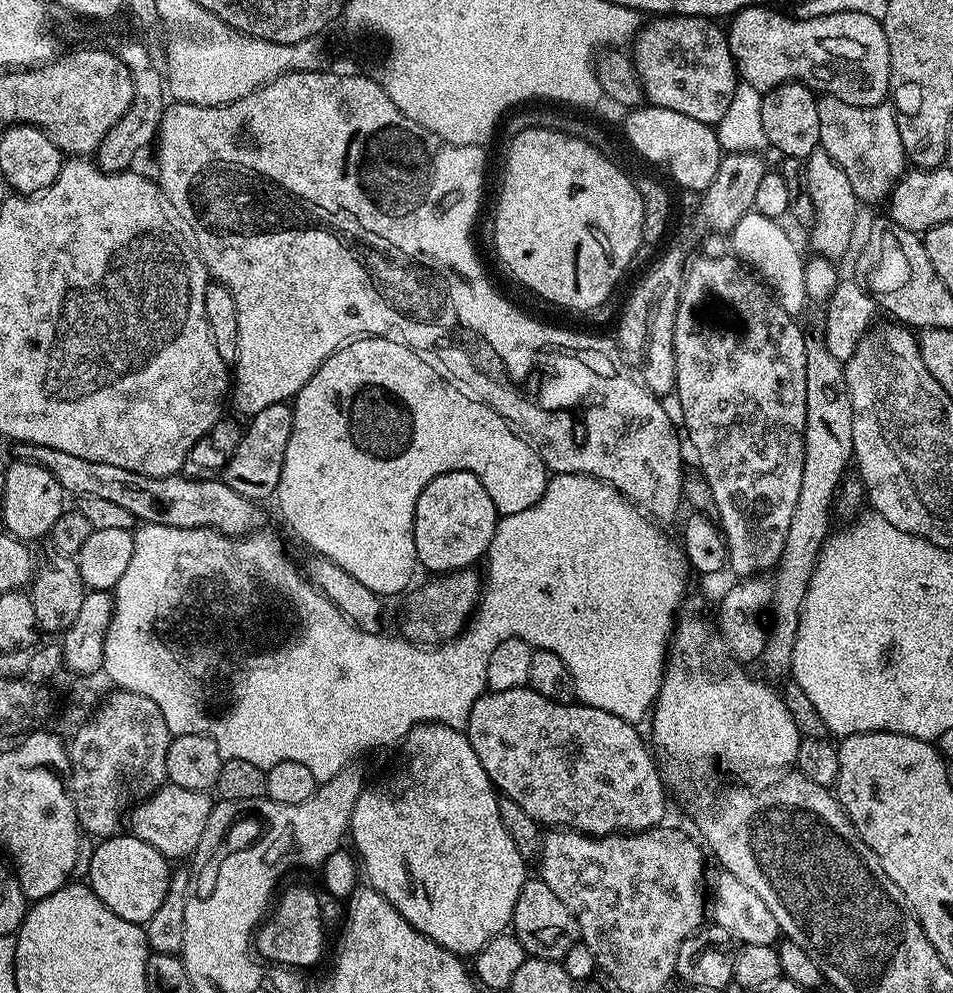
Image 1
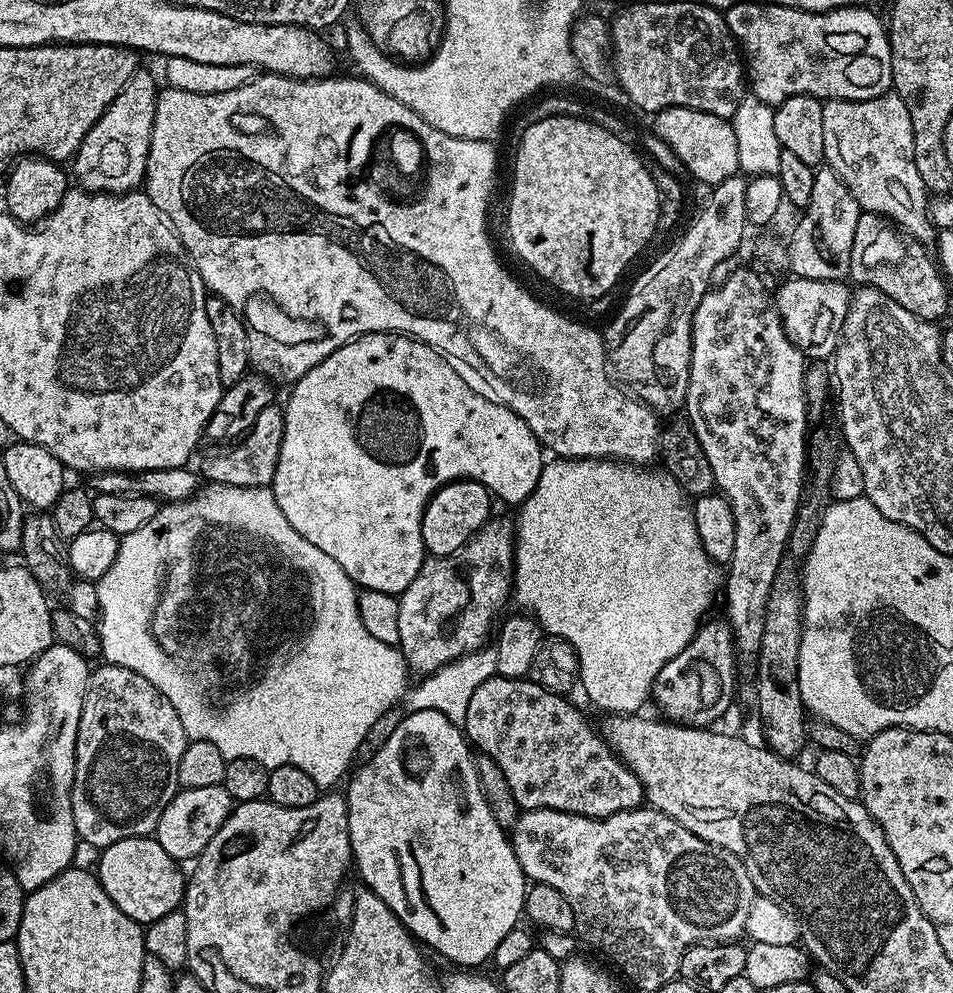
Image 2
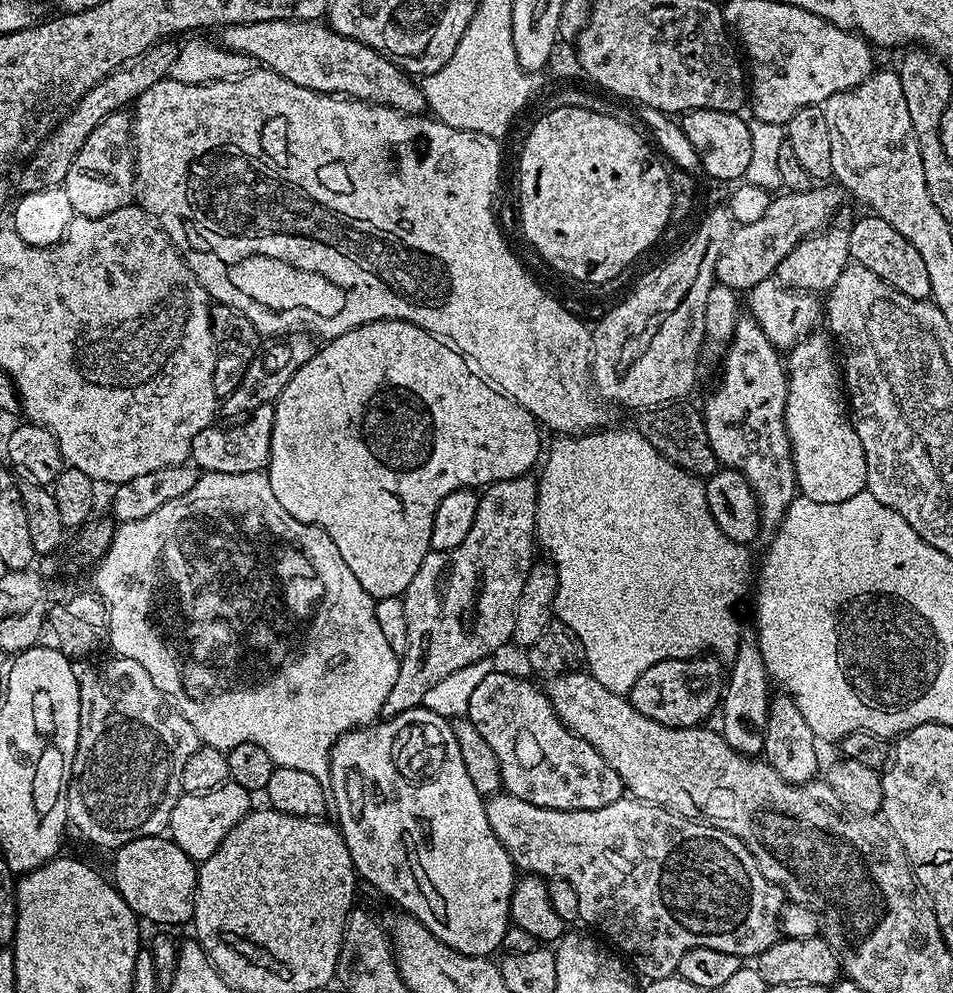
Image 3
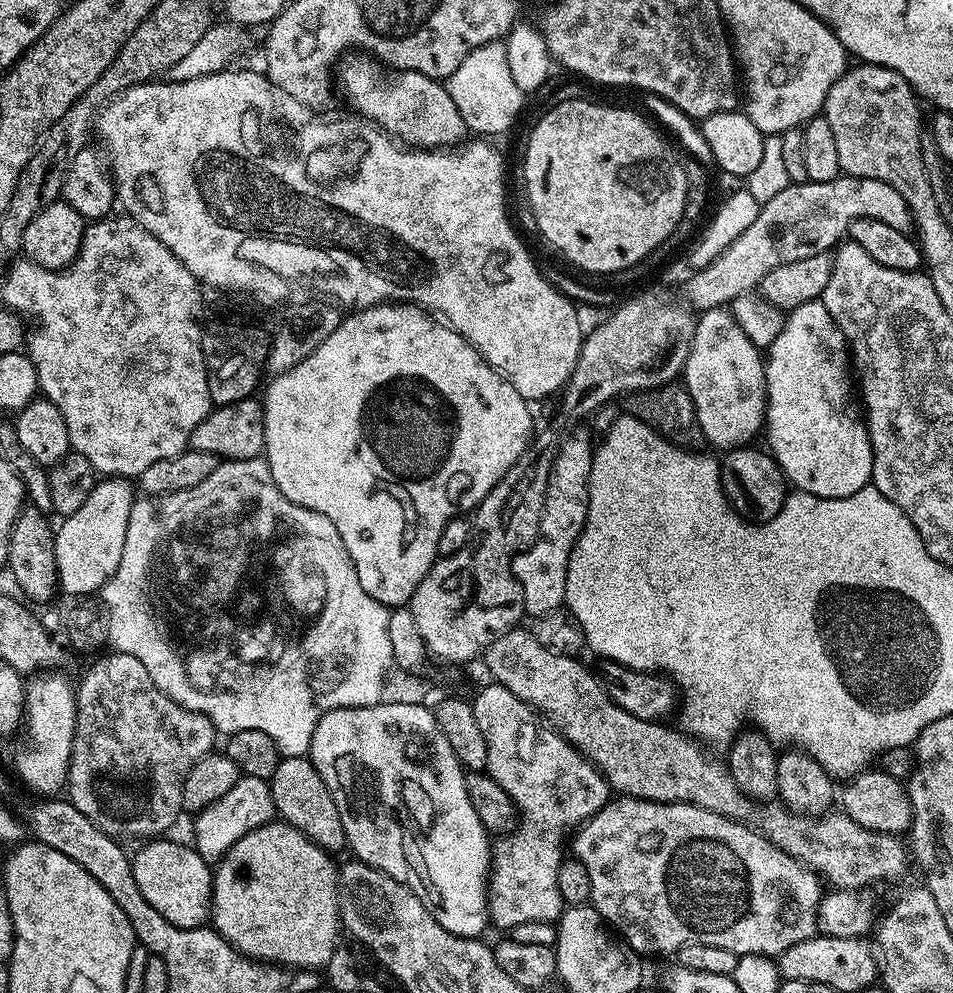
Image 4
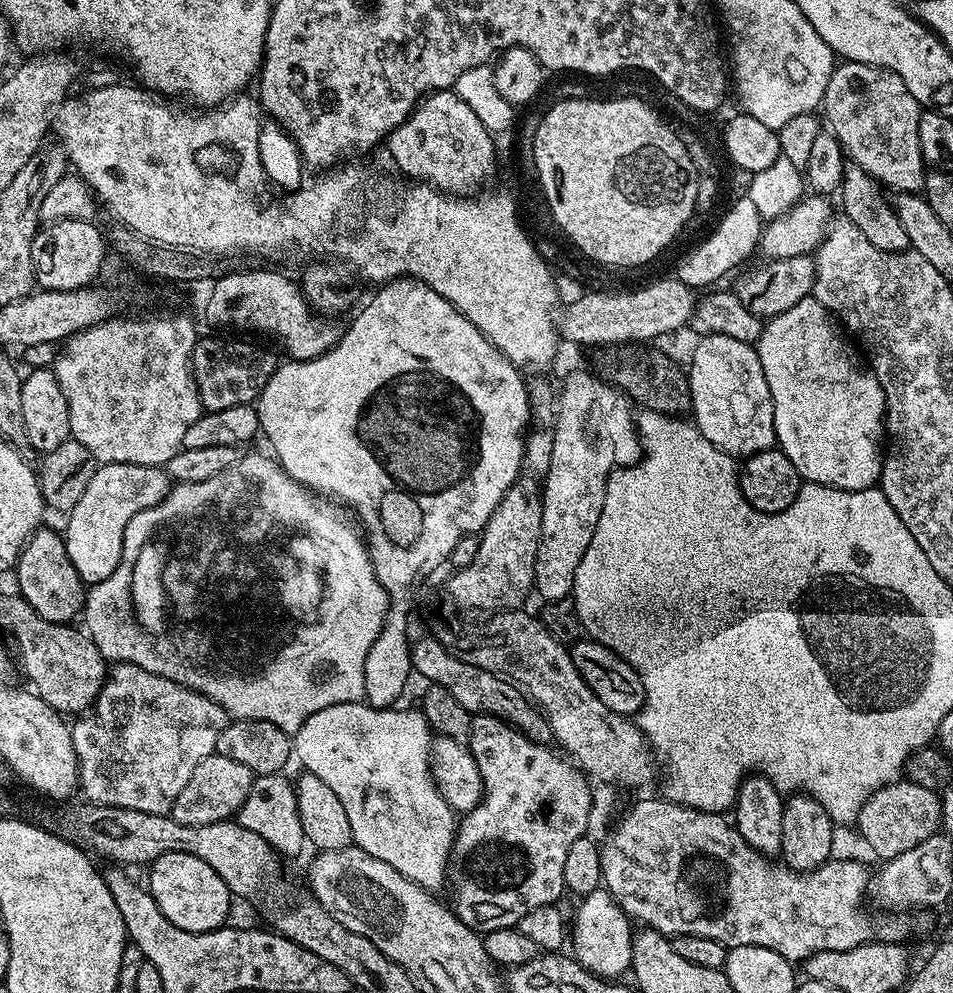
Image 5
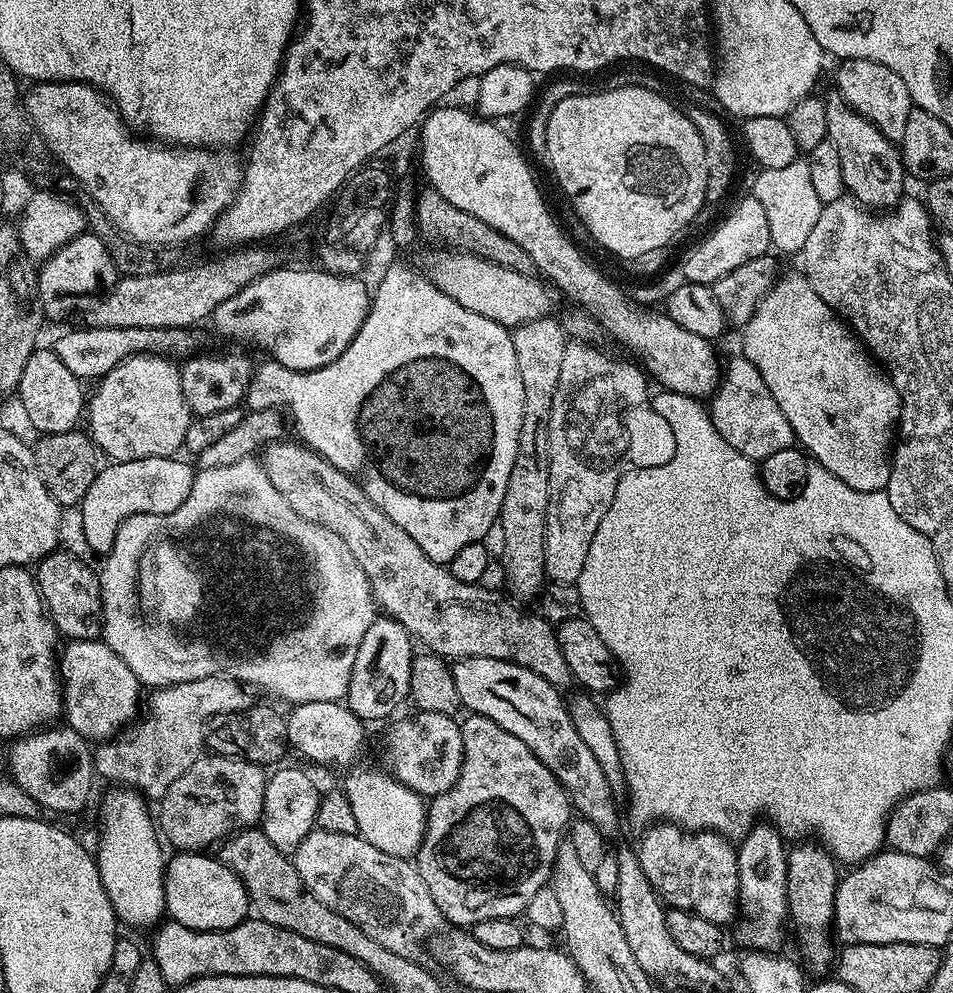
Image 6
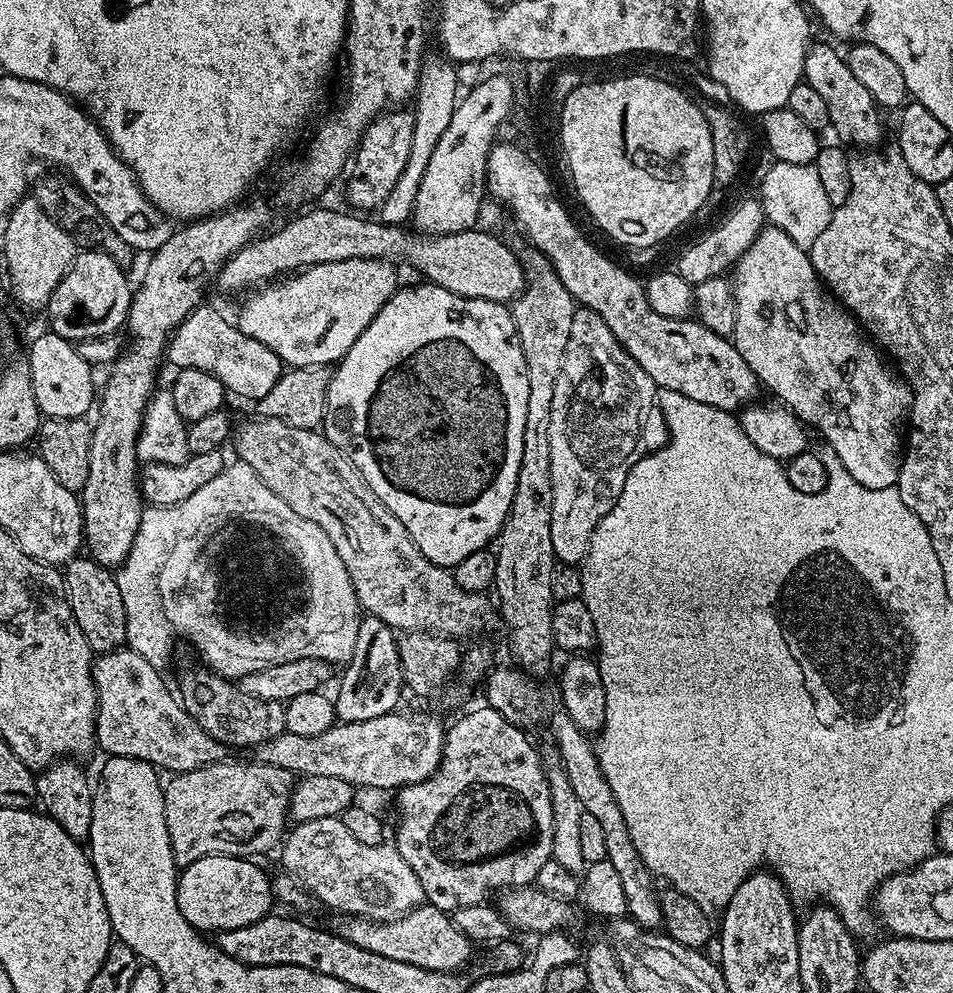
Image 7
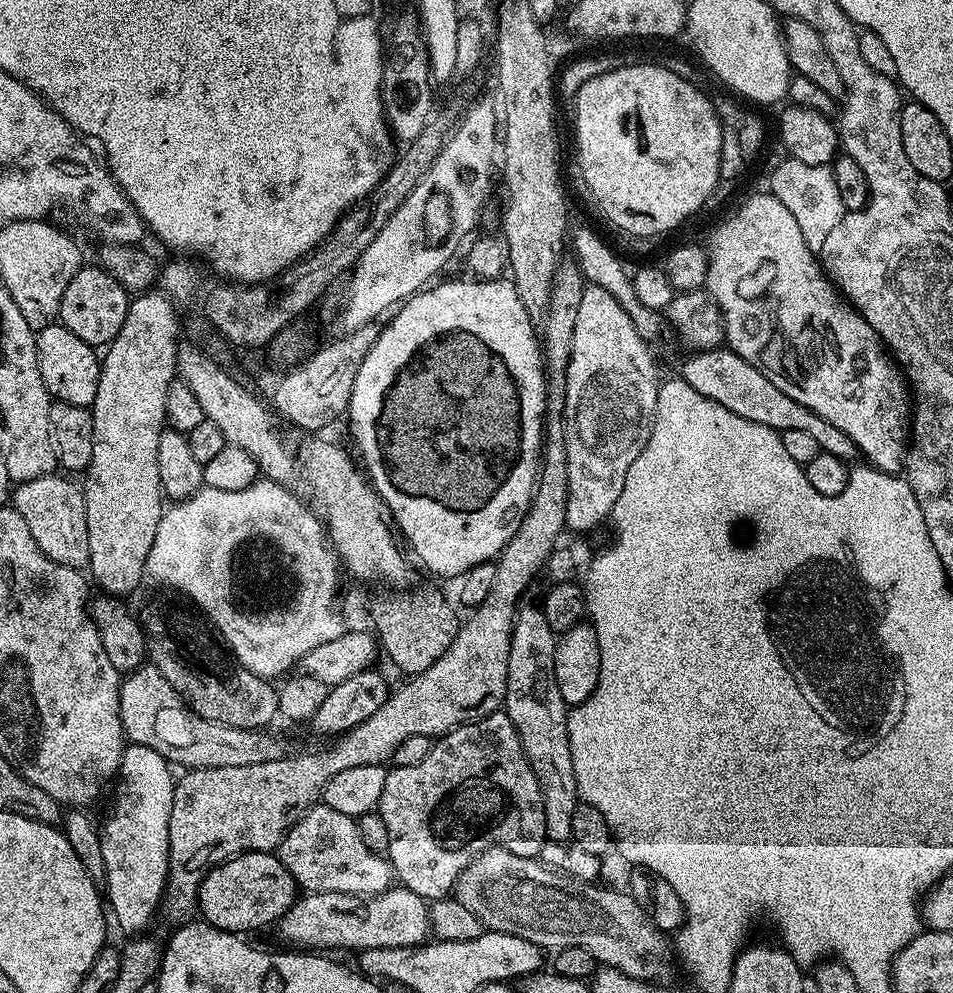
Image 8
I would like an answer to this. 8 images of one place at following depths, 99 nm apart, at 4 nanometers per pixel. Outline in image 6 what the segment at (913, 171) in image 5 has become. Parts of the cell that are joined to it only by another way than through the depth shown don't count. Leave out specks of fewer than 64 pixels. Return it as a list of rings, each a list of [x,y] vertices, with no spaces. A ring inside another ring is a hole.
[[[866,58],[840,60],[840,69],[836,72],[835,91],[862,118],[866,118],[882,133],[887,140],[899,142],[906,131],[906,118],[910,118],[914,107],[910,98],[910,90],[906,90],[906,82],[890,70],[890,66],[882,66],[878,62],[870,62]]]

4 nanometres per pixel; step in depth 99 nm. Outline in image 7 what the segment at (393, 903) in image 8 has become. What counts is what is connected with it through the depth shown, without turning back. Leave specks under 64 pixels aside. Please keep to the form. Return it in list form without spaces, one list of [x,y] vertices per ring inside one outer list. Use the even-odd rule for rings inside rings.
[[[422,903],[397,920],[367,920],[361,916],[336,914],[331,917],[331,931],[337,932],[346,942],[362,946],[362,950],[374,950],[382,958],[395,958],[398,962],[410,962],[426,970],[459,972],[472,956],[473,941],[458,930],[455,919],[449,913],[438,910],[433,904]]]

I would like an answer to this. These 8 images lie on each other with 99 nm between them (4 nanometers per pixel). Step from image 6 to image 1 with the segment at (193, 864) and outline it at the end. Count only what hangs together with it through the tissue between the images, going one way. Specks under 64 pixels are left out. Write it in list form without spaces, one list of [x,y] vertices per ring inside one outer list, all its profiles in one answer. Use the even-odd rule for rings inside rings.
[[[117,834],[101,839],[88,860],[87,883],[118,914],[131,924],[147,925],[148,919],[162,906],[172,881],[173,869],[168,868],[169,857],[163,856],[154,846],[131,834]],[[125,835],[125,836],[124,836]]]

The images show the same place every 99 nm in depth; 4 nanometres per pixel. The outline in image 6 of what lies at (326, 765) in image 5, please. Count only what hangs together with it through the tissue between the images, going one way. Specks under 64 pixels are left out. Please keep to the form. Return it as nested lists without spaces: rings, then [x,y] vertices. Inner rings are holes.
[[[339,700],[330,702],[306,702],[295,705],[291,709],[292,713],[287,713],[288,722],[288,743],[293,749],[296,748],[302,755],[313,760],[316,764],[352,764],[360,756],[360,751],[364,748],[364,728],[362,721],[348,708],[347,703]],[[356,768],[342,784],[346,798],[350,798],[350,806],[354,809],[354,818],[358,821],[358,834],[370,842],[370,846],[378,846],[382,854],[415,857],[424,837],[424,827],[428,825],[425,797],[384,772],[376,768]]]

